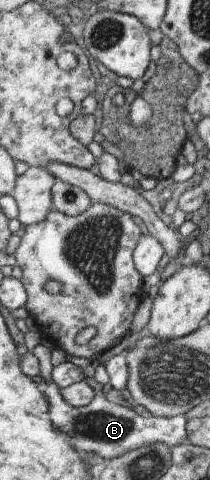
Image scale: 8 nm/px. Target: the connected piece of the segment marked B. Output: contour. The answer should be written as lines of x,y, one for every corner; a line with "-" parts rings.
36,344
30,352
38,358
38,368
40,368
38,375
44,380
44,384
39,387
46,404
48,404
48,419
58,432
68,434
68,442
70,442
70,446
74,446
74,450
94,452
94,454
110,460
124,452
134,450
134,448
146,446
146,444
162,442
166,446
174,447
186,442
186,419
182,414
170,417
140,416
129,408
112,404
102,395
102,385
96,382
92,375
84,378
84,381
94,390
93,400
78,408
68,406
68,403
64,402
60,396
60,389
50,378
53,368
50,363
51,349

